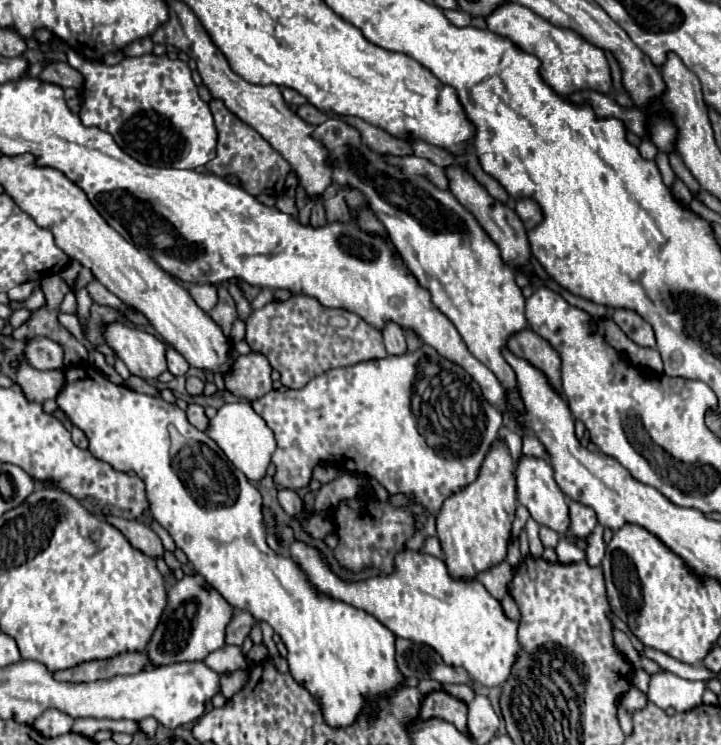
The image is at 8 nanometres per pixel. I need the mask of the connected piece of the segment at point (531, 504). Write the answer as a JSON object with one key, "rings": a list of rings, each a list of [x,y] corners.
{"rings":[[[522,456],[518,466],[516,466],[516,492],[518,492],[518,502],[528,508],[530,516],[542,524],[552,528],[558,534],[568,534],[570,528],[570,514],[568,514],[568,504],[564,492],[556,486],[554,480],[554,470],[546,460],[542,458],[526,458]]]}

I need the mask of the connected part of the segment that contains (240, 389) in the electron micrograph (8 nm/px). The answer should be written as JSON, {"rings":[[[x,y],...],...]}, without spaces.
{"rings":[[[250,352],[234,360],[232,368],[224,374],[224,386],[234,396],[254,402],[272,390],[270,372],[268,360],[262,354]]]}

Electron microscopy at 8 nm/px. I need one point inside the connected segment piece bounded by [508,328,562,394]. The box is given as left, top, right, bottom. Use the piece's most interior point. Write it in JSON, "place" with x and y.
{"place":[527,344]}

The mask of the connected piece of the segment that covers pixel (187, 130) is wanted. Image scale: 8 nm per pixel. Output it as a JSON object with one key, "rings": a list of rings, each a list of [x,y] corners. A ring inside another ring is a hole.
{"rings":[[[68,50],[68,64],[84,74],[80,120],[112,134],[114,142],[138,162],[170,168],[198,168],[214,158],[216,128],[208,104],[198,96],[190,66],[168,56],[122,58],[114,66],[92,62]]]}

